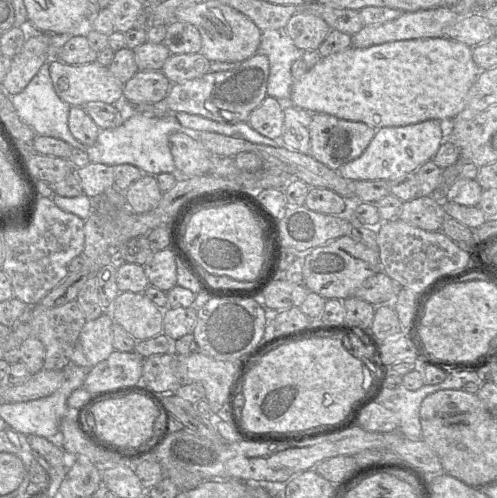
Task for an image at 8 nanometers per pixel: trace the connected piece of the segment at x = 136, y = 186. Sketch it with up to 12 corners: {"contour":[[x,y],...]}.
{"contour":[[143,174],[124,191],[137,214],[155,209],[162,196],[156,177]]}

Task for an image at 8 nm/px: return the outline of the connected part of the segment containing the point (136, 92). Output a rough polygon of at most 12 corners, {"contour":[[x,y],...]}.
{"contour":[[161,70],[138,71],[122,102],[158,107],[171,85]]}

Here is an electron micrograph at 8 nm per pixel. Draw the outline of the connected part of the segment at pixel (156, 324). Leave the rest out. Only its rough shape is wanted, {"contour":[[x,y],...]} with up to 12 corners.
{"contour":[[119,292],[114,323],[137,341],[163,333],[163,313],[143,293]]}

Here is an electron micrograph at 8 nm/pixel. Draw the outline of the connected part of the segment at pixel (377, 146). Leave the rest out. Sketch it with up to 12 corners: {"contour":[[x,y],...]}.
{"contour":[[446,121],[379,128],[336,171],[352,181],[392,181],[432,160]]}

